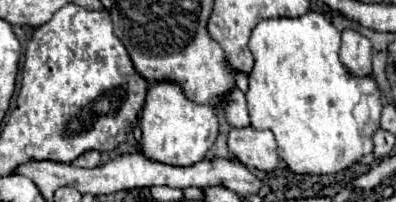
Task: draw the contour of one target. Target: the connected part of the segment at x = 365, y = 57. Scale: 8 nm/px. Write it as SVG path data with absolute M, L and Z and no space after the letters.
M343 30L339 56L353 76L371 74L371 42L355 30Z

